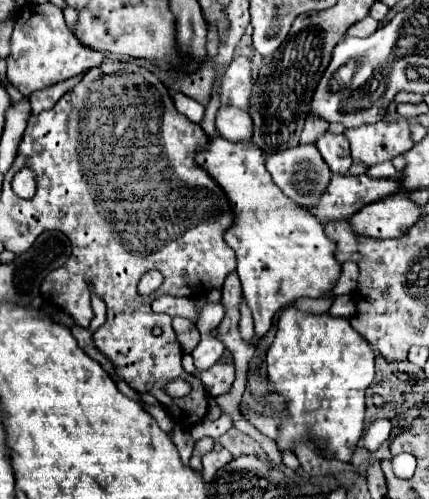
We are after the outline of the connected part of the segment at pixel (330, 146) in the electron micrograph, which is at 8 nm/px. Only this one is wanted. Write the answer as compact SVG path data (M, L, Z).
M324 134L316 140L316 148L320 150L324 162L332 170L332 174L348 174L348 168L352 166L348 140L344 134Z

